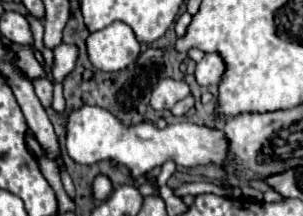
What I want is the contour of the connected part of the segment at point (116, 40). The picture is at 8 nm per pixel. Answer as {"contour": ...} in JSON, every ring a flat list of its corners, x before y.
{"contour":[[116,21,106,29,90,33,86,39,86,51,88,51,88,59,92,61,92,65,96,69,106,71,106,73,114,73,114,71,126,69,132,61,136,61,136,57,140,55,140,43,138,43,134,31,126,23]]}

